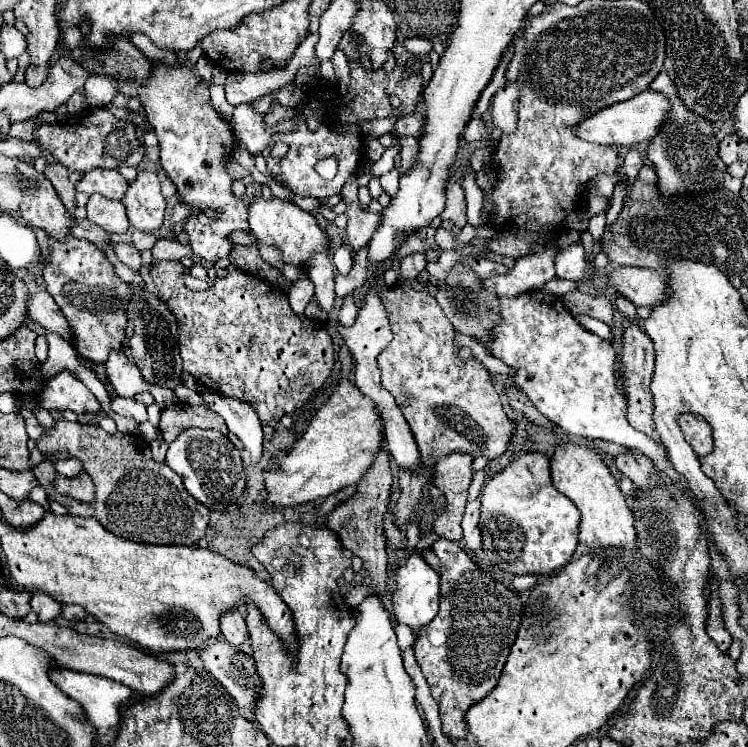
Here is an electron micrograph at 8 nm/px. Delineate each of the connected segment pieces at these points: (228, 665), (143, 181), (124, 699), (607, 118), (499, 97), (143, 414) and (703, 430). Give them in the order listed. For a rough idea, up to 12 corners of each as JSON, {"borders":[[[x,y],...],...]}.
{"borders":[[[223,639],[207,641],[199,655],[219,685],[253,719],[261,681],[253,657]],[[139,171],[123,203],[133,229],[163,225],[157,173]],[[53,669],[51,681],[107,731],[135,701],[127,685]],[[651,89],[577,123],[591,143],[649,141],[669,101]],[[513,83],[493,99],[493,125],[511,135],[517,129],[519,89]],[[111,399],[111,409],[139,423],[147,421],[147,407],[135,399]],[[679,415],[685,441],[701,457],[713,447],[711,427],[703,417]]]}

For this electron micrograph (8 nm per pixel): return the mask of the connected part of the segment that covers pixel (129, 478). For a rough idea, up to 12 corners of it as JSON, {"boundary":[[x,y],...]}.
{"boundary":[[57,421],[41,453],[67,451],[93,503],[59,501],[109,533],[195,545],[209,509],[151,459],[141,435]]}

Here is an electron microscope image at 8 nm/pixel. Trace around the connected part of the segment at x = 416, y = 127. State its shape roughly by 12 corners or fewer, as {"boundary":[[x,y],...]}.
{"boundary":[[415,113],[395,123],[397,137],[419,137],[423,115]]}

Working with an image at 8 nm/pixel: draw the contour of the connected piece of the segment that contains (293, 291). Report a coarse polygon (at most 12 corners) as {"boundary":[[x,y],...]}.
{"boundary":[[299,277],[287,291],[291,309],[303,313],[313,299],[313,283]]}

